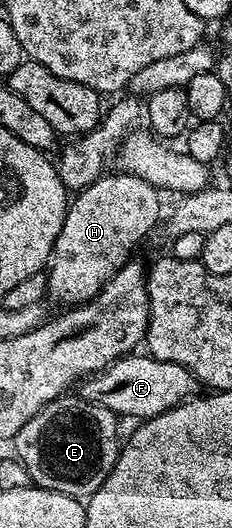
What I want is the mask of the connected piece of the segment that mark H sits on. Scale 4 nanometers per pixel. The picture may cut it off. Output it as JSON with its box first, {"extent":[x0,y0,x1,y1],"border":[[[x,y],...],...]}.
{"extent":[47,173,162,305],"border":[[[105,173],[89,187],[78,190],[72,196],[69,212],[65,214],[63,229],[53,246],[53,254],[47,264],[49,276],[48,298],[65,301],[67,305],[80,305],[94,299],[105,287],[113,274],[130,262],[133,250],[149,235],[149,230],[162,218],[161,199],[158,189],[137,176],[116,173]]]}

